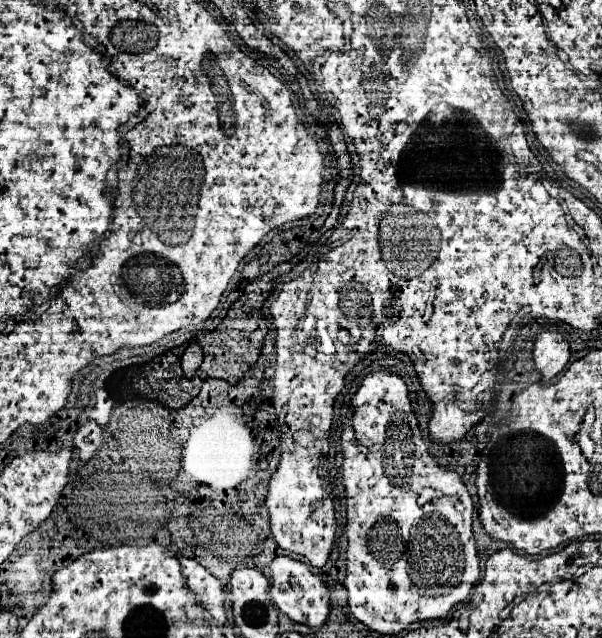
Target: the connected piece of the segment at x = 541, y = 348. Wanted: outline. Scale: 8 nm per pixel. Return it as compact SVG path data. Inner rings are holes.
M538 333L534 343L534 363L542 377L554 379L568 363L570 347L560 333Z

